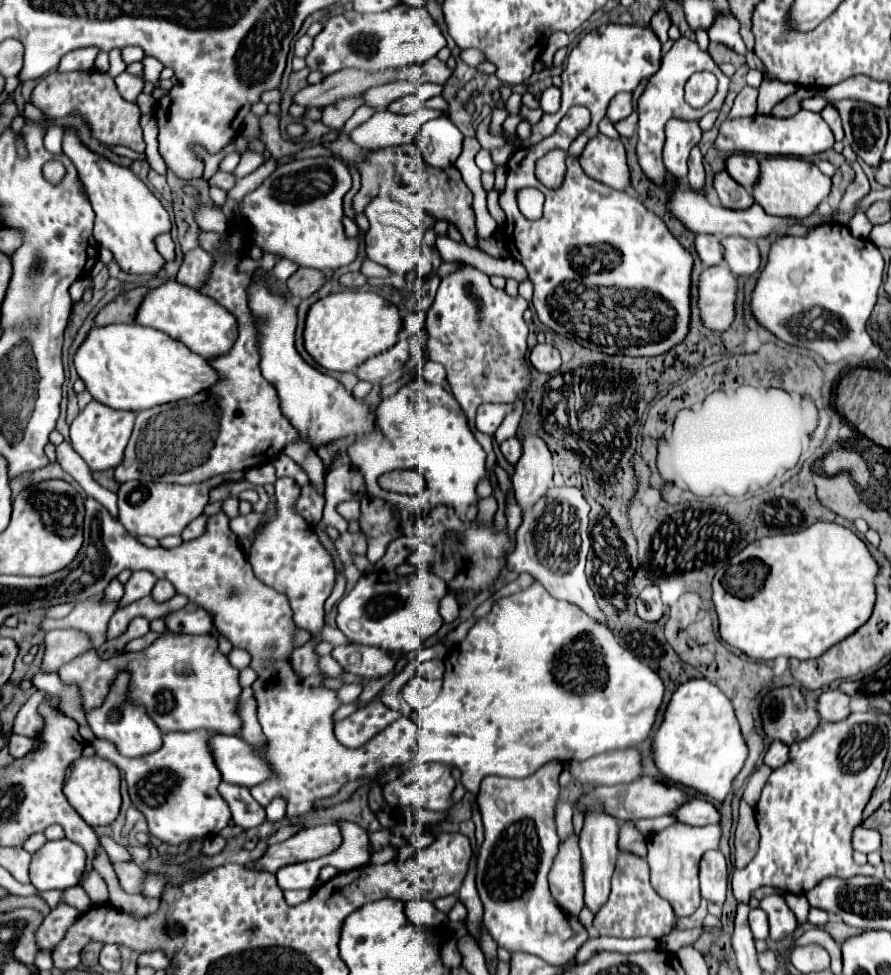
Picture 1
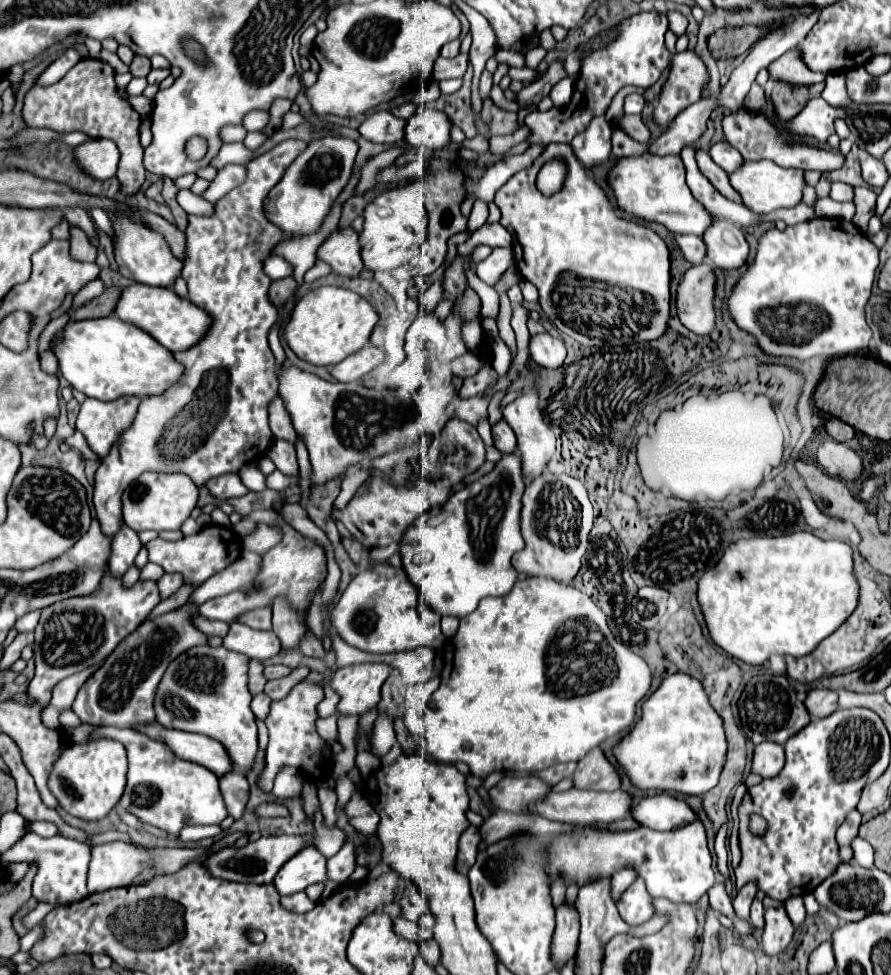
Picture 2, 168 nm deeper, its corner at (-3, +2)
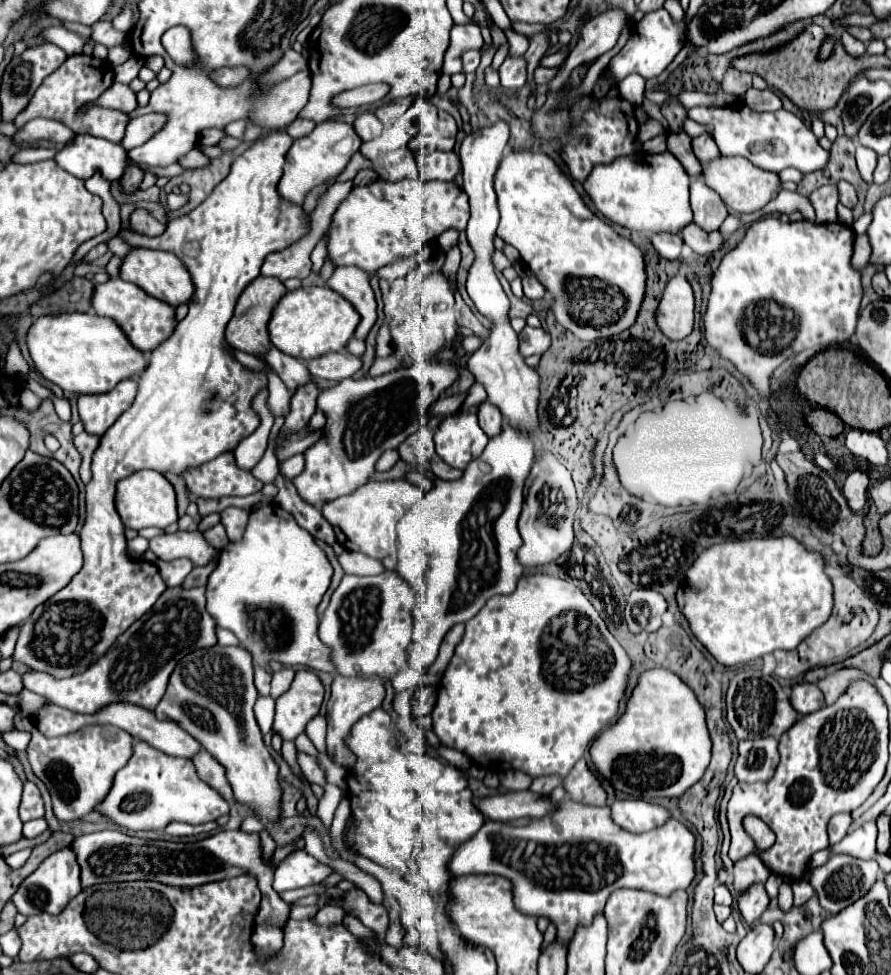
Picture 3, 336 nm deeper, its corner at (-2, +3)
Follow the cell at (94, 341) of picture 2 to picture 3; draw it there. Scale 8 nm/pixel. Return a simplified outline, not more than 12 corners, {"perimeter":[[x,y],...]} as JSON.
{"perimeter":[[39,317],[27,345],[63,391],[111,391],[147,367],[119,323]]}

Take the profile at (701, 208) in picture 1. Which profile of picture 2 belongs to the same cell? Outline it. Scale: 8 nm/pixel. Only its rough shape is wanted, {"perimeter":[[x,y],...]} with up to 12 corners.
{"perimeter":[[680,156],[620,158],[606,182],[622,212],[670,234],[712,220]]}

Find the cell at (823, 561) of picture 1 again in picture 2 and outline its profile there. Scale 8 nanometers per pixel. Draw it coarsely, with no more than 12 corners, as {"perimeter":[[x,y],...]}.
{"perimeter":[[730,544],[698,580],[716,646],[806,656],[854,612],[852,548]]}

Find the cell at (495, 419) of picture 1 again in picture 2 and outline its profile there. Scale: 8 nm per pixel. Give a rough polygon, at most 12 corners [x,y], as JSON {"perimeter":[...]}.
{"perimeter":[[280,368],[312,486],[396,452],[488,400],[452,382],[418,402]]}

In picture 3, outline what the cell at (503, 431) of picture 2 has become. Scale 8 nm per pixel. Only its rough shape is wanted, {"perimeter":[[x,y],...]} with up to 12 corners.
{"perimeter":[[481,403],[477,415],[487,437],[503,431],[503,415],[491,403]]}

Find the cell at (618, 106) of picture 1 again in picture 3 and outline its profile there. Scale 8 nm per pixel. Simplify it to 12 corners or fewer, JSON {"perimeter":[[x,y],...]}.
{"perimeter":[[629,75],[617,85],[623,99],[639,107],[643,103],[645,79]]}

